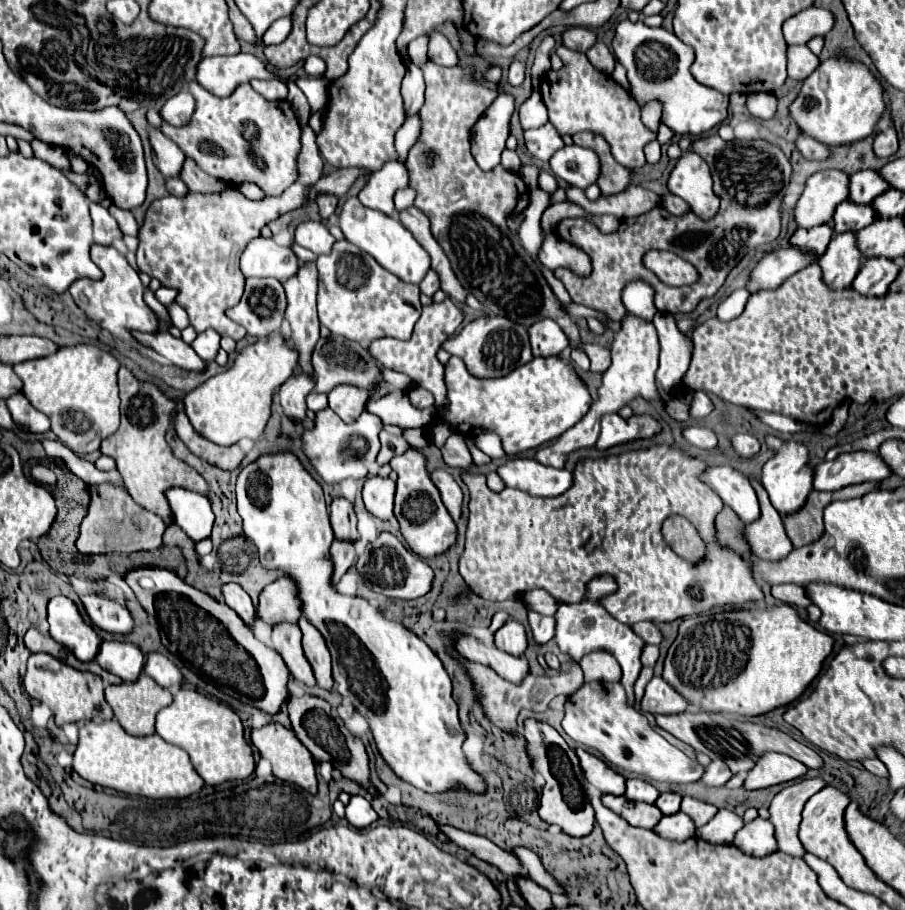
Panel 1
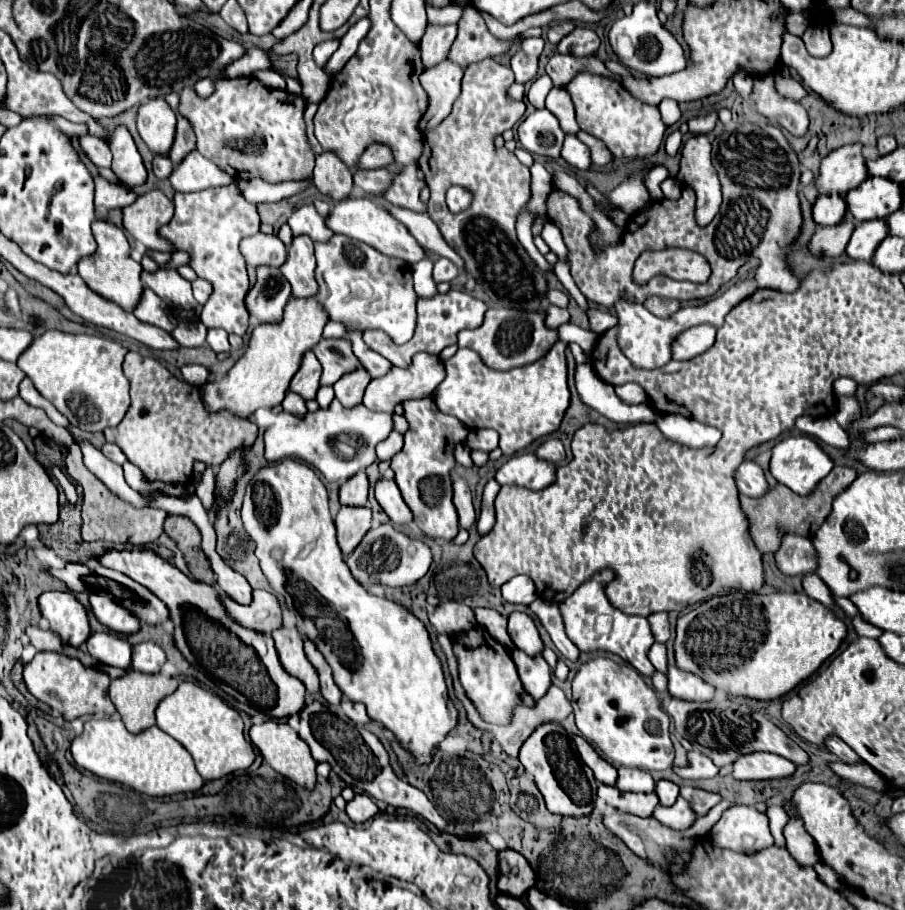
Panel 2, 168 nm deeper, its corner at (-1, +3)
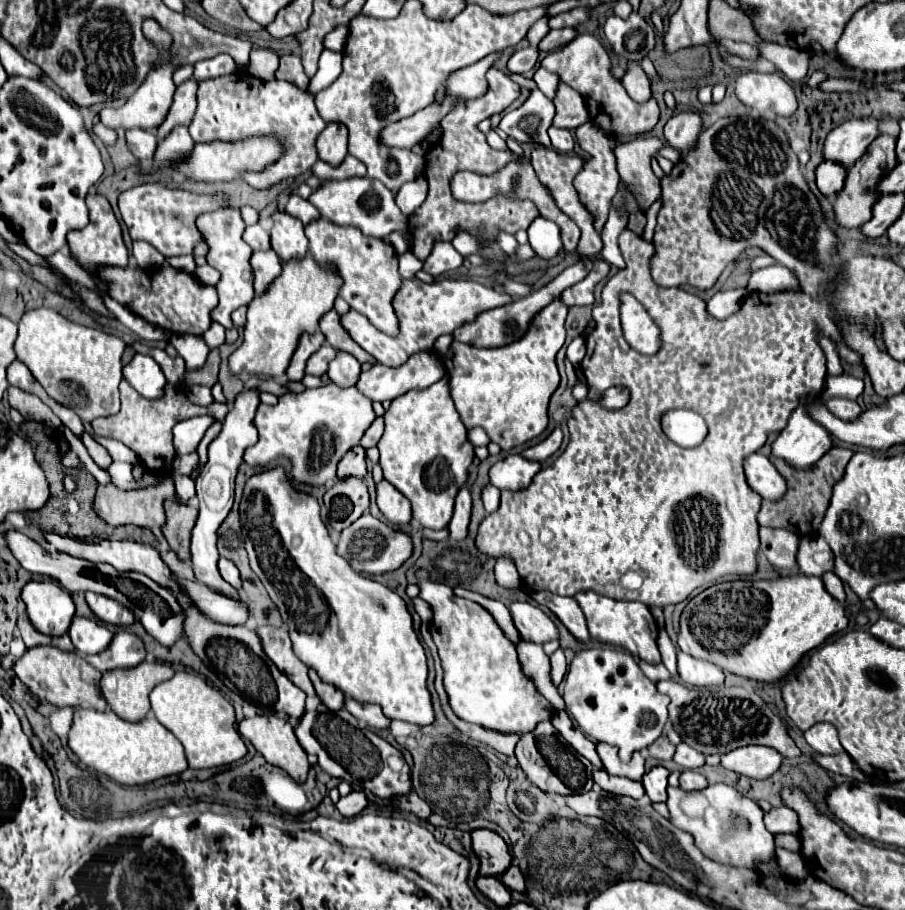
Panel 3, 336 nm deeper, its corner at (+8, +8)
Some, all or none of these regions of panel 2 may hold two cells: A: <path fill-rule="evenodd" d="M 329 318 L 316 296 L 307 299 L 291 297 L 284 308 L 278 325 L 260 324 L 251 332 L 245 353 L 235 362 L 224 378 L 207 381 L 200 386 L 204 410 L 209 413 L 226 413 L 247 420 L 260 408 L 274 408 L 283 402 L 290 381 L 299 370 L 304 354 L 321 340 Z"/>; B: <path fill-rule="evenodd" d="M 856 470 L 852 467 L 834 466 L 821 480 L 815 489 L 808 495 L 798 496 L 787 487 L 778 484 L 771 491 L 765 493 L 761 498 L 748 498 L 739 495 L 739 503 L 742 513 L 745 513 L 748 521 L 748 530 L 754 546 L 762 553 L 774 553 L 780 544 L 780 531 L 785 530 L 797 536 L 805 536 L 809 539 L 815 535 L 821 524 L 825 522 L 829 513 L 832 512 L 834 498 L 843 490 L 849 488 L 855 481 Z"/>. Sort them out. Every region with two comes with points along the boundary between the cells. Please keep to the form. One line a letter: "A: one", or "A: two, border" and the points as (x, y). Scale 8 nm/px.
A: one
B: one

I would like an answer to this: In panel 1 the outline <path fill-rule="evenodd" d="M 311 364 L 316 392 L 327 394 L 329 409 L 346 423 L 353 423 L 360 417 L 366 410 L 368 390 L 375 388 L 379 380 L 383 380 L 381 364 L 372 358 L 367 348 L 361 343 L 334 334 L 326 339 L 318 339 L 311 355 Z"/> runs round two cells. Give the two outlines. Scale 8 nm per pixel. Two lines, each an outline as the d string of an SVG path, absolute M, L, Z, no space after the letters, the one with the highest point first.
M330 334L326 339L318 339L311 355L311 364L317 393L327 394L337 385L343 384L370 390L377 386L379 380L383 380L381 364L372 358L367 348L361 343L334 334Z
M337 385L327 393L329 409L344 420L353 423L360 414L366 410L368 390L355 387L355 385Z

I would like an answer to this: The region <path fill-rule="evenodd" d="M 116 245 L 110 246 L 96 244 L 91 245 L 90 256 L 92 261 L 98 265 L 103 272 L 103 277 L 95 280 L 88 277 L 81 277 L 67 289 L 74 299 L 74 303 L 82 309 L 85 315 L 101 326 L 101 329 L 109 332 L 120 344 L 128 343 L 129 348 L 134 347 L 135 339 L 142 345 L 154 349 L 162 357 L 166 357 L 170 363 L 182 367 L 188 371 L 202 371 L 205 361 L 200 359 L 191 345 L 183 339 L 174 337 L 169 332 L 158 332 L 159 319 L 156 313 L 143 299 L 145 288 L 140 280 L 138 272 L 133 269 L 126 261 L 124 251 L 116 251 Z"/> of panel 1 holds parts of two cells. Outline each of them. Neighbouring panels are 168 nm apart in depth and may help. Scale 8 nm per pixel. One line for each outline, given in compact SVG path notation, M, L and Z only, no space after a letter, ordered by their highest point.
M96 244L91 245L90 256L103 272L103 277L95 280L81 277L67 289L74 299L74 303L82 309L85 315L101 326L101 329L109 332L120 344L128 343L129 348L134 347L135 339L131 332L157 333L159 319L156 313L143 299L145 288L140 280L138 272L126 261L124 251L116 251L116 245L110 246Z
M161 331L157 333L131 332L134 339L138 339L142 345L154 349L162 357L166 357L170 363L182 367L188 371L202 371L205 361L200 359L191 345L183 339L174 337L169 332Z

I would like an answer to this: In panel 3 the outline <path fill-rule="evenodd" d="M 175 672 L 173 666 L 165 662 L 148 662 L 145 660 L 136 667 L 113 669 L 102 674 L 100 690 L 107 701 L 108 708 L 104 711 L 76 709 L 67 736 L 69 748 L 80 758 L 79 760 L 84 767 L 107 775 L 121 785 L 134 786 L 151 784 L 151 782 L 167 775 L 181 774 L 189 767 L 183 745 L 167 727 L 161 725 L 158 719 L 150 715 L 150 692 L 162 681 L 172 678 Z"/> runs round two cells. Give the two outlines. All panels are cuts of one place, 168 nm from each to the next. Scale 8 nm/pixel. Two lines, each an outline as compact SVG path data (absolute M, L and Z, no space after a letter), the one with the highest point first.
M145 660L136 665L136 667L105 671L100 681L100 690L107 701L108 707L116 715L128 722L137 722L150 715L150 692L162 681L172 678L175 672L173 666L165 662L148 662Z
M109 707L104 711L76 709L67 738L69 748L84 767L107 775L121 785L151 784L161 777L181 774L189 767L183 745L153 715L128 722Z

